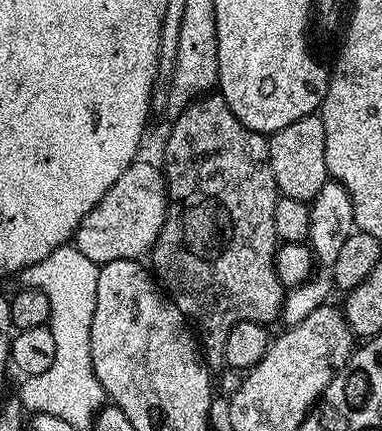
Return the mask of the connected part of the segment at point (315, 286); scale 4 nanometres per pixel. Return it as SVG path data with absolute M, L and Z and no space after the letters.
M329 181L321 189L321 193L317 193L317 197L311 200L309 204L311 208L311 216L309 217L309 237L307 243L311 248L311 252L315 255L315 262L322 269L316 270L314 275L303 283L300 287L290 288L286 292L283 300L282 322L287 327L295 327L301 321L305 321L305 317L309 317L309 313L313 313L313 309L324 306L328 302L327 299L333 292L333 284L331 281L330 267L333 261L337 261L337 253L341 250L341 245L345 245L345 241L351 236L351 232L356 230L355 218L353 217L353 201L348 191L343 188L342 183Z

